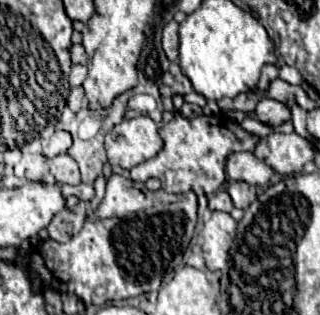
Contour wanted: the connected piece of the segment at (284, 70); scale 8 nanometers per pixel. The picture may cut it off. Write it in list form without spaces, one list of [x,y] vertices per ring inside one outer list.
[[[281,66],[279,68],[279,78],[285,80],[285,82],[289,82],[289,84],[303,84],[301,74],[295,68],[291,68],[291,66]]]

